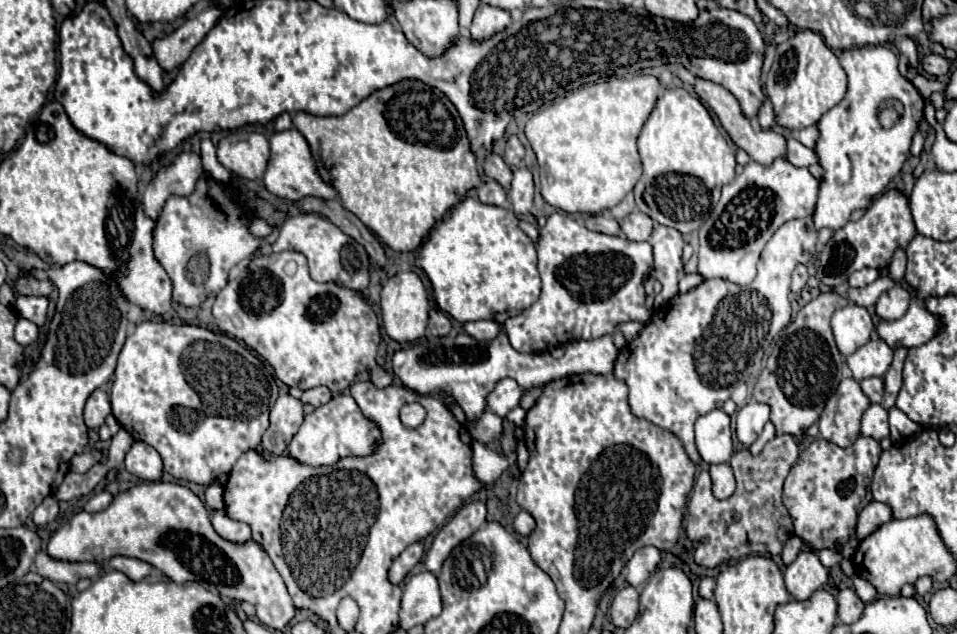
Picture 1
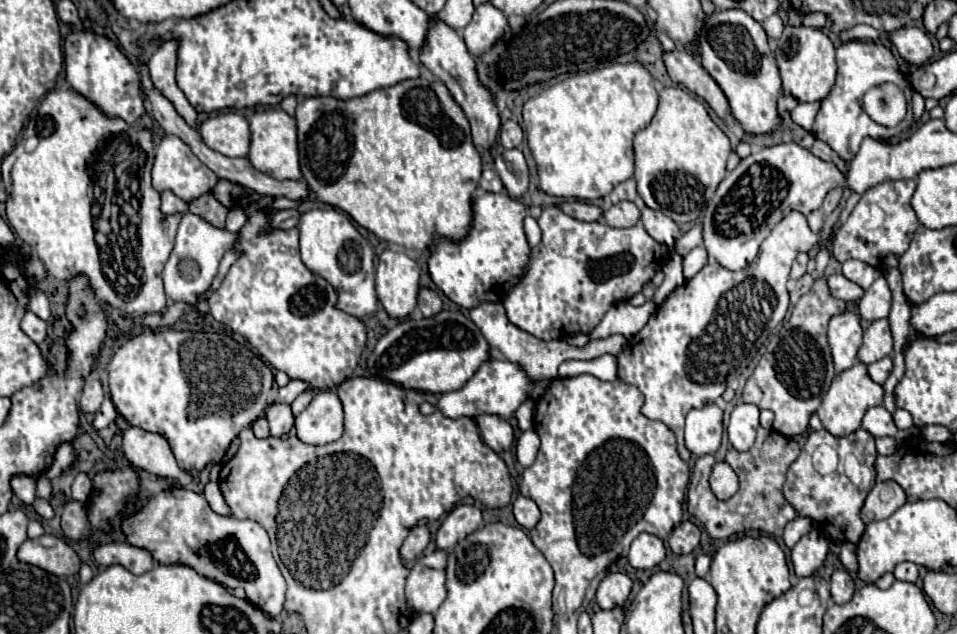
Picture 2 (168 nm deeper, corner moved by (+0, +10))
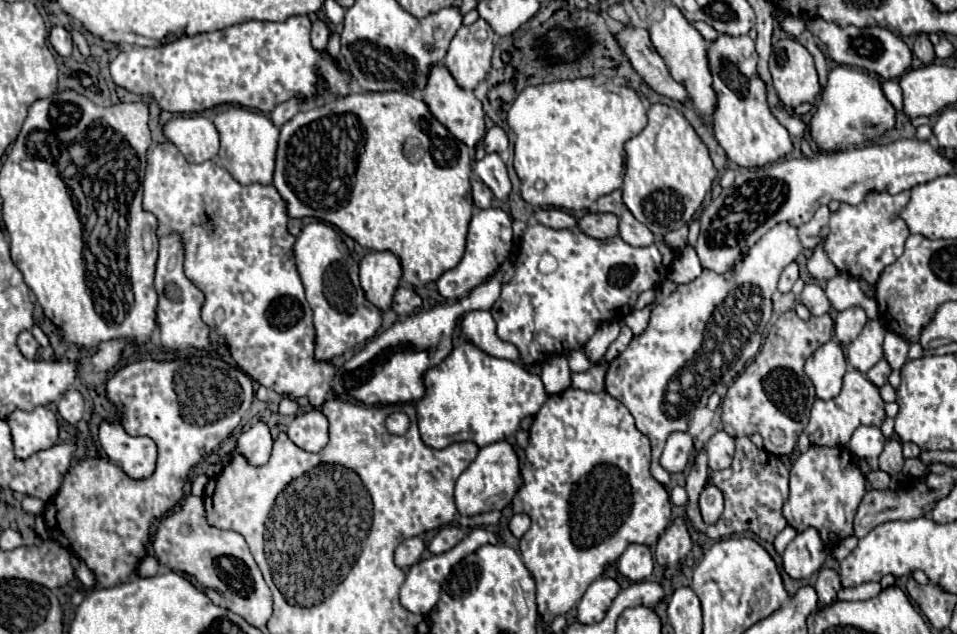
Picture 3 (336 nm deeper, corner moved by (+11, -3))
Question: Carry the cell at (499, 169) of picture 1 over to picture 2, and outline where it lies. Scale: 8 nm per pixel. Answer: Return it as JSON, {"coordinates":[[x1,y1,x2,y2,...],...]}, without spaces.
{"coordinates":[[434,19,428,27,426,41,420,47,418,55,420,55,422,65,446,83,452,97,456,99,456,103,466,113,470,127,472,127,472,139,474,139,476,149,492,149,496,145,496,137,500,131,500,117,498,117,496,101,492,99,490,91,478,83,474,57,468,53,468,47,464,45,464,39,458,35,458,31,452,29,450,25,446,25,444,21]]}

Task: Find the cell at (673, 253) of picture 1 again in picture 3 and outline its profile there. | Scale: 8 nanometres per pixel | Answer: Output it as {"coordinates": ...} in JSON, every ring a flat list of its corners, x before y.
{"coordinates":[[629,210,619,216,619,236,631,246,649,246,655,240,653,232,645,224,637,222]]}

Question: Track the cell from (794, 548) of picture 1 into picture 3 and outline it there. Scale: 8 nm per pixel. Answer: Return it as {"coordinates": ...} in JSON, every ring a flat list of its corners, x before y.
{"coordinates":[[787,526,781,534,777,534,777,538,775,538,775,542,773,542,773,544,775,544,775,550,777,550,779,554,783,554,785,546,787,546,795,536,797,536,797,530,793,530,791,526]]}

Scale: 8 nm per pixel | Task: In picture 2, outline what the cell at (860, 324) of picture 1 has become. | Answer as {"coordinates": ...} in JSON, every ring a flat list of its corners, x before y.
{"coordinates":[[854,311,838,313,830,319,828,343,832,347,832,357,836,371,844,371,856,363,858,347,862,345,862,323,860,315]]}

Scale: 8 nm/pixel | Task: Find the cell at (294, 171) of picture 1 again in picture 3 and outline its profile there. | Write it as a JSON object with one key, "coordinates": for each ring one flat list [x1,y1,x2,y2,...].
{"coordinates":[[231,106,219,112,213,118,213,124,217,126,221,138,217,164,221,164,241,184,253,184,253,182,271,184,275,170,275,150,279,140,279,130,273,126,273,122,261,112,247,110,241,106]]}

